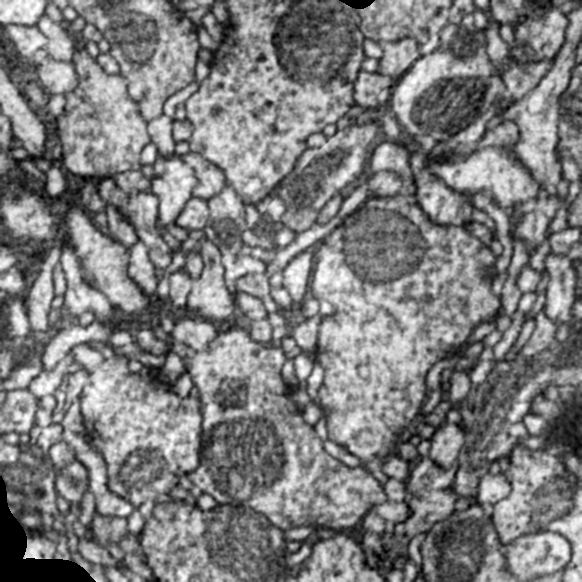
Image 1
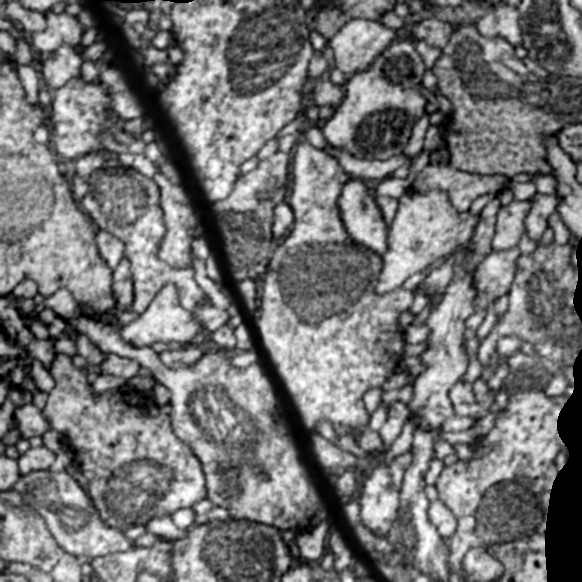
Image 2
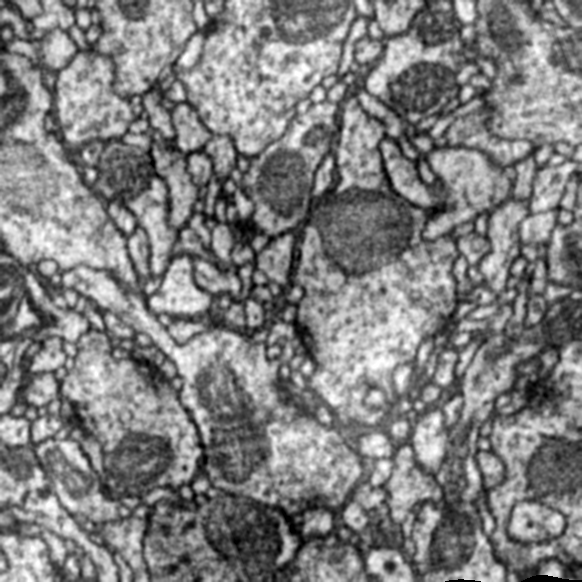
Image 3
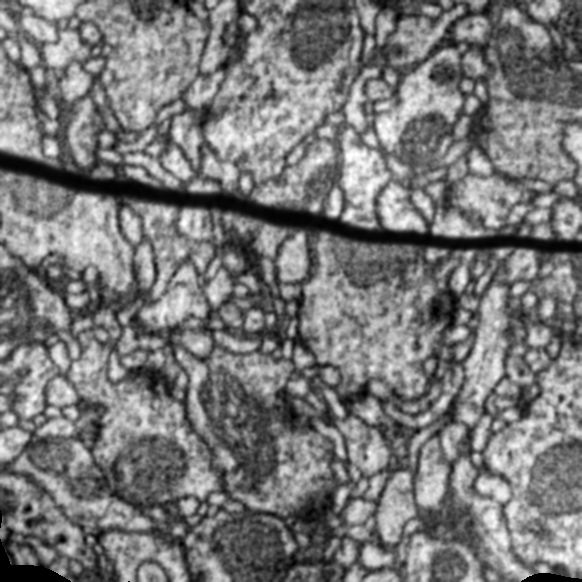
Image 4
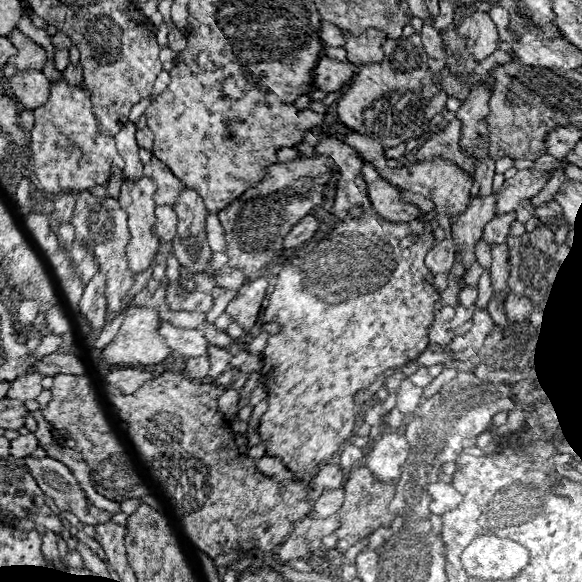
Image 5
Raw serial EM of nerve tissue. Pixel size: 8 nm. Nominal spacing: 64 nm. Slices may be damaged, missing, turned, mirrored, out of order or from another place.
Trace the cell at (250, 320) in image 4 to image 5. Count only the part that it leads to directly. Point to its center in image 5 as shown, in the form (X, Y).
(220, 359)

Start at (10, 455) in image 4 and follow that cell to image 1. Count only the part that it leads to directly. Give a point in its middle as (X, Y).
(0, 450)

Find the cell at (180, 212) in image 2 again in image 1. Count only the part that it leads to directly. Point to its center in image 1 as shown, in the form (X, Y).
(173, 182)

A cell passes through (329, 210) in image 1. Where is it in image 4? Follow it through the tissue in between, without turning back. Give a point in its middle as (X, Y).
(334, 206)

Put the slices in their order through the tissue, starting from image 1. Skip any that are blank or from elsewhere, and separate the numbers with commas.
1, 5, 3, 2, 4

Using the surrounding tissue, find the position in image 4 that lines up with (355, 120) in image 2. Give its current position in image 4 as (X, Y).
(403, 122)

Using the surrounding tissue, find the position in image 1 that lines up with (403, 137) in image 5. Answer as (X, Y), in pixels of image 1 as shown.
(452, 131)

